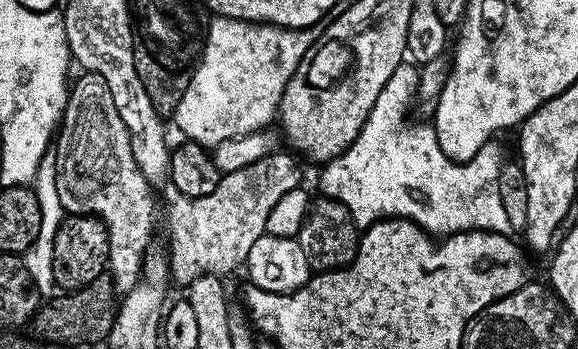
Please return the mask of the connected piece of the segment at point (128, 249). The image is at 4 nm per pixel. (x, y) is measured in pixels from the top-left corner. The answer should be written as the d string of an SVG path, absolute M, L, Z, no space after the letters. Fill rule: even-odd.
M82 72L81 78L72 82L69 90L69 98L65 104L65 113L61 117L61 124L59 126L59 136L55 141L55 152L57 155L57 174L55 175L55 187L59 191L59 203L64 207L66 214L79 216L91 216L100 218L102 224L105 225L109 233L109 260L108 272L113 278L113 287L118 294L126 295L134 289L138 283L139 278L143 273L143 262L146 260L147 252L145 248L149 245L149 240L153 237L153 193L151 190L151 182L144 177L139 171L139 167L135 161L135 155L131 151L131 139L127 127L123 123L123 119L119 119L119 111L115 111L115 99L111 99L111 90L107 88L107 83L103 83L103 79L94 73Z

